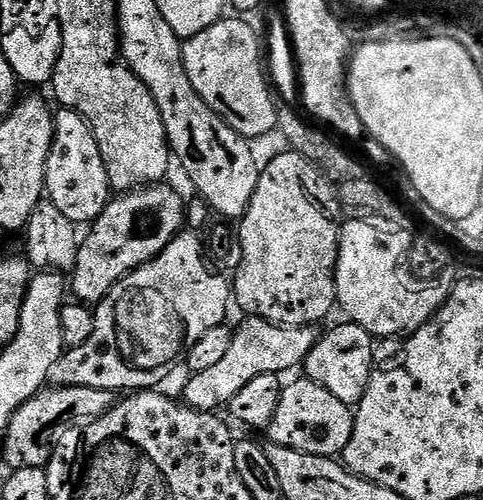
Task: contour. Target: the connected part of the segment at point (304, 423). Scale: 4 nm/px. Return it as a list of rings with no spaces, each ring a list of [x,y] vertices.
[[[300,377],[295,383],[287,382],[283,386],[280,405],[276,405],[276,417],[272,417],[268,428],[268,439],[271,443],[299,450],[300,453],[338,457],[348,445],[348,437],[352,437],[353,428],[354,411],[344,401],[338,400],[328,389],[322,388],[310,378]]]

